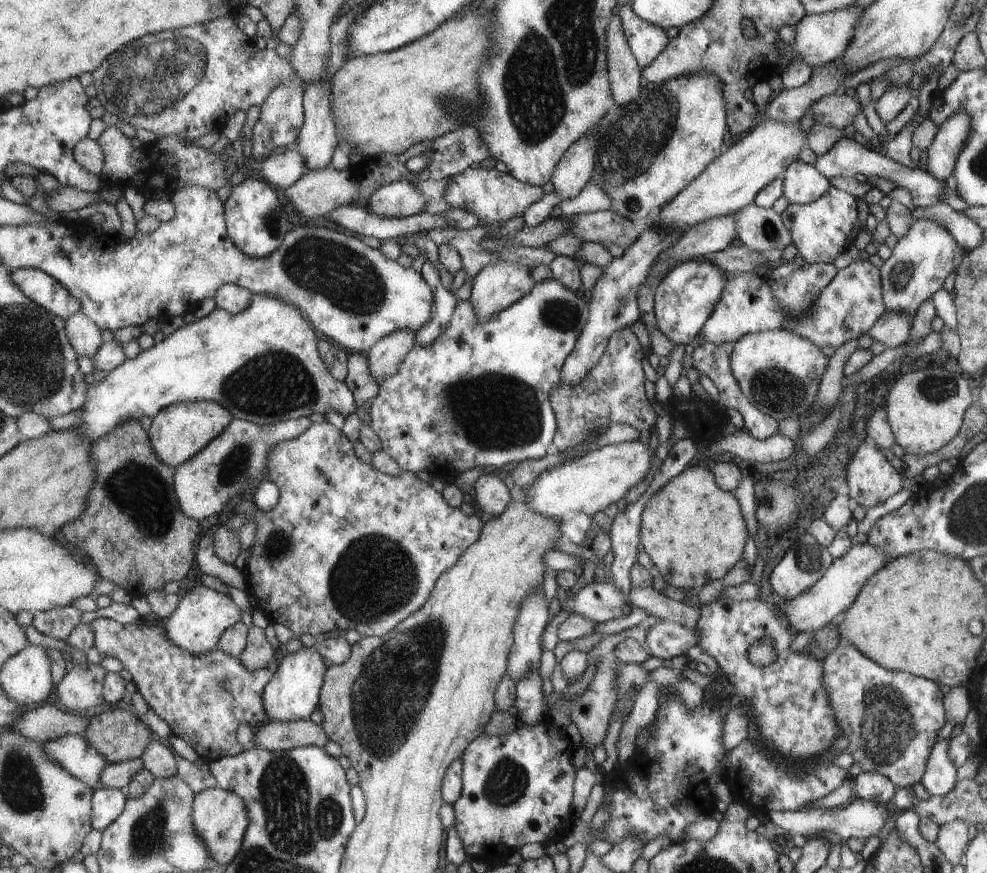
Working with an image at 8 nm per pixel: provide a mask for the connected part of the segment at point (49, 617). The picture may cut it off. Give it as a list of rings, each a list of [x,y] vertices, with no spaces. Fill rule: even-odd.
[[[69,605],[69,608],[34,612],[32,626],[46,636],[67,641],[77,625],[92,623],[95,618],[99,618],[97,612],[89,611],[89,614],[85,614],[77,607]]]

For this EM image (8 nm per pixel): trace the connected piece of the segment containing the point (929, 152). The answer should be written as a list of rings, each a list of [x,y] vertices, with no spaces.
[[[958,110],[947,117],[937,129],[929,146],[922,153],[923,166],[938,181],[951,180],[958,154],[965,148],[970,118],[967,112]]]

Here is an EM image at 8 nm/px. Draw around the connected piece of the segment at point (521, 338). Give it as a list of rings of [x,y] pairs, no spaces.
[[[553,278],[534,283],[527,294],[524,294],[518,301],[504,308],[501,313],[497,313],[484,323],[475,316],[473,306],[468,300],[457,301],[443,334],[436,338],[429,347],[415,346],[412,348],[402,360],[402,364],[399,365],[398,373],[384,378],[378,384],[377,395],[372,398],[368,413],[370,414],[369,427],[381,441],[380,450],[390,456],[403,471],[415,473],[419,470],[445,470],[451,477],[458,476],[461,472],[465,472],[474,466],[499,468],[504,464],[518,463],[528,458],[543,458],[546,452],[551,450],[550,442],[557,432],[554,409],[549,403],[550,390],[559,382],[563,361],[573,352],[579,333],[582,332],[583,325],[586,324],[587,317],[587,302],[577,298],[575,292]]]

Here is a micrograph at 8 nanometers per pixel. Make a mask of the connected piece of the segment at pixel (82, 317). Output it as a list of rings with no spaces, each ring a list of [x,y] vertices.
[[[82,310],[66,322],[66,329],[71,344],[79,355],[93,358],[104,343],[102,328]]]

